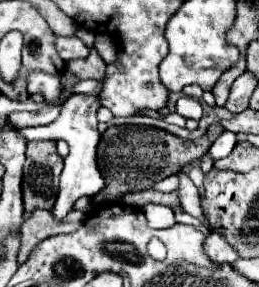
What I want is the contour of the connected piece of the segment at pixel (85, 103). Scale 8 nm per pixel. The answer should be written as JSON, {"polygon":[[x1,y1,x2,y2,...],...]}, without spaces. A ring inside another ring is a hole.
{"polygon":[[101,87,95,89,93,93,87,93,87,95,73,95,61,107,61,115,57,117,57,121,53,121,51,125,45,125,45,127,29,127,29,129,21,131,21,135,29,141,35,141,35,139,55,139,55,141,63,139,69,145,69,155,65,157,65,169,61,173,57,203,53,207,53,215,55,215,57,221,65,219,65,215,73,209,73,203,79,197,91,197,93,199,105,187,105,179,103,179,103,175,99,171,99,165,97,165,97,145,99,145,99,139,101,139,101,133,97,131,97,125,99,125,97,109,101,107,99,95,101,95]]}

